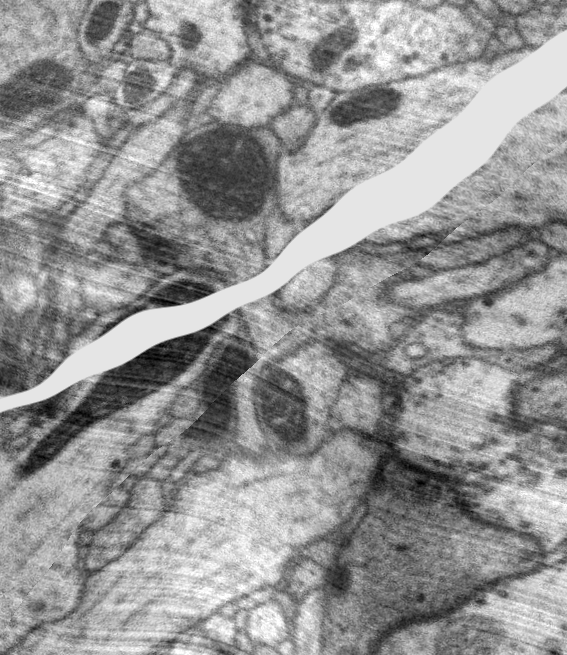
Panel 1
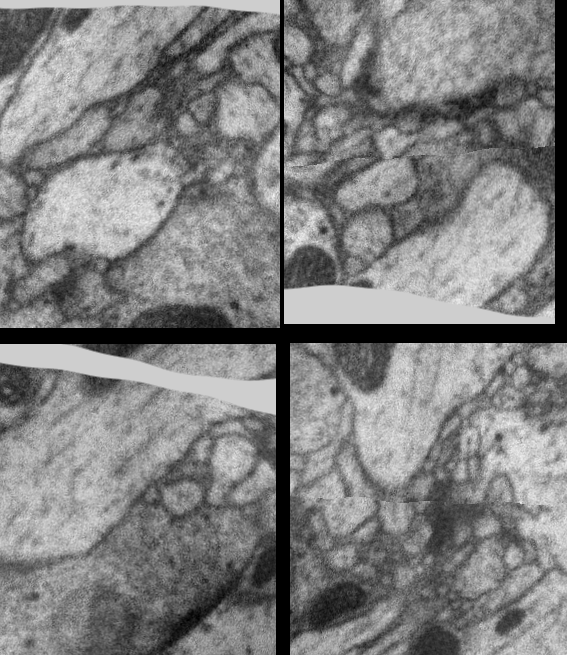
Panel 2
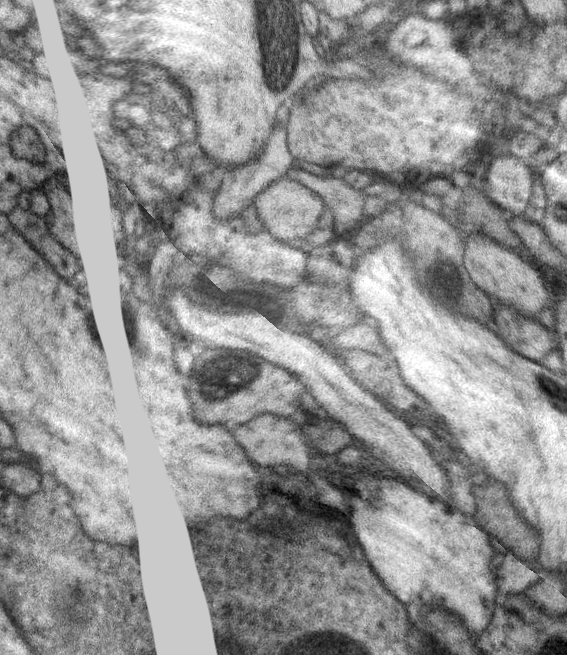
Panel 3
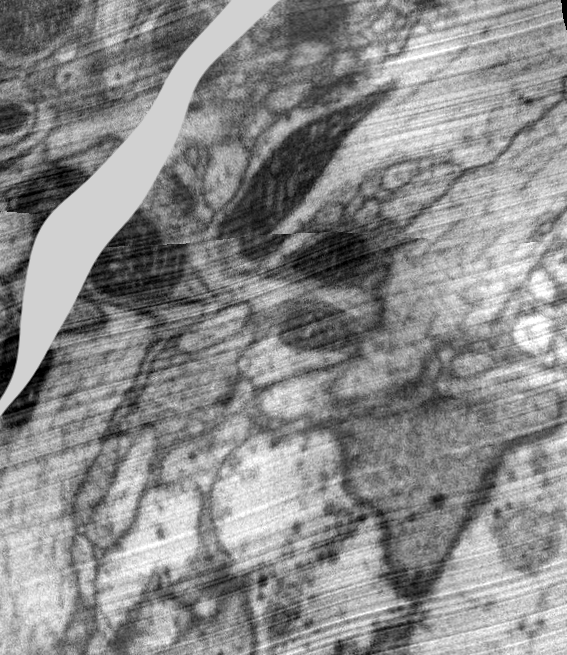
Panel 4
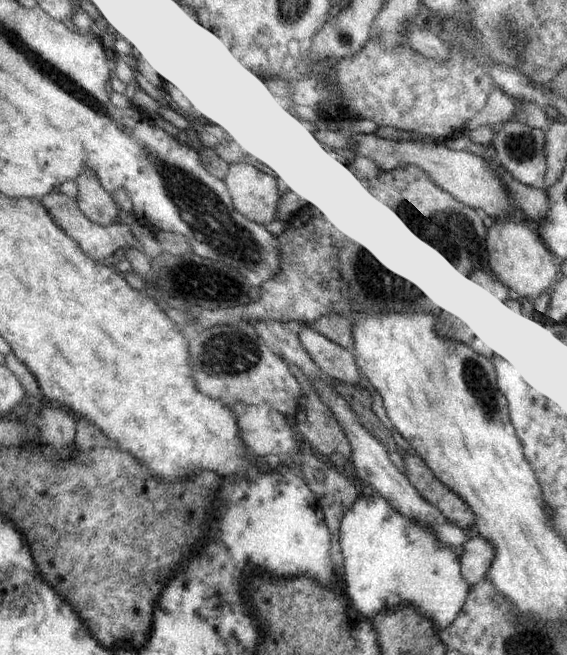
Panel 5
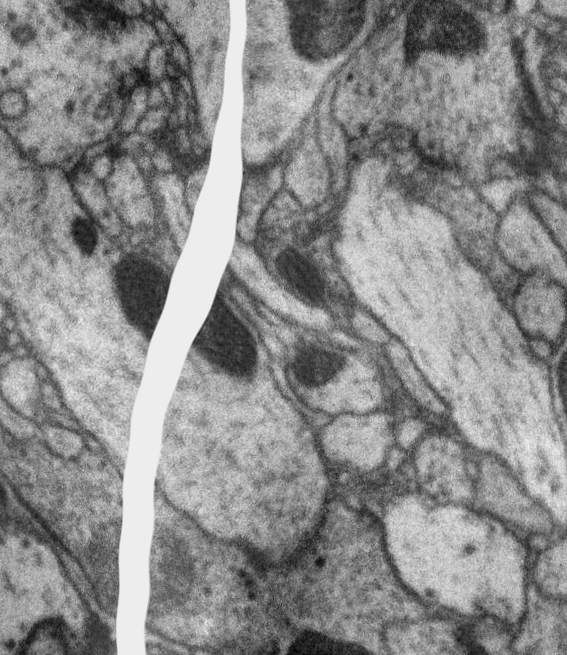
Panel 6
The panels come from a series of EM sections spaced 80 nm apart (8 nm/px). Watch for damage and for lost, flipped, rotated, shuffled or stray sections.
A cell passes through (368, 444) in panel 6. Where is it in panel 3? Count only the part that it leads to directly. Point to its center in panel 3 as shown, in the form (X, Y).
(270, 442)

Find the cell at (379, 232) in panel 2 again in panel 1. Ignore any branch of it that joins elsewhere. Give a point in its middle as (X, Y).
(294, 127)

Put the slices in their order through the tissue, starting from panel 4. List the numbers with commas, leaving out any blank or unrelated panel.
4, 1, 5, 3, 2, 6

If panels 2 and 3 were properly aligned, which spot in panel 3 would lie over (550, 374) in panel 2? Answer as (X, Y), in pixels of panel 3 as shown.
(6, 33)

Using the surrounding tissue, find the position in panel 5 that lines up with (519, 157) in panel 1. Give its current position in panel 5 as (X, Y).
(500, 510)

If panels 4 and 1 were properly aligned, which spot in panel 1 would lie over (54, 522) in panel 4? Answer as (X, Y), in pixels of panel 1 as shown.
(528, 211)

